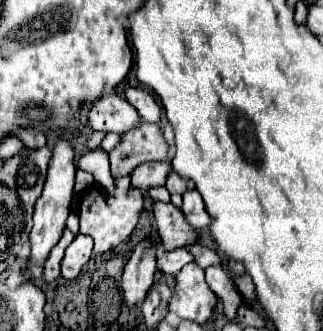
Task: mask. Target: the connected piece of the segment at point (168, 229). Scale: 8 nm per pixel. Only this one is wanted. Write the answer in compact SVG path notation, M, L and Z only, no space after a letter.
M155 202L153 214L155 214L159 238L163 242L165 252L171 252L171 250L183 248L183 246L191 246L197 242L197 238L199 238L197 230L185 220L183 212L179 208L175 208L173 204Z

